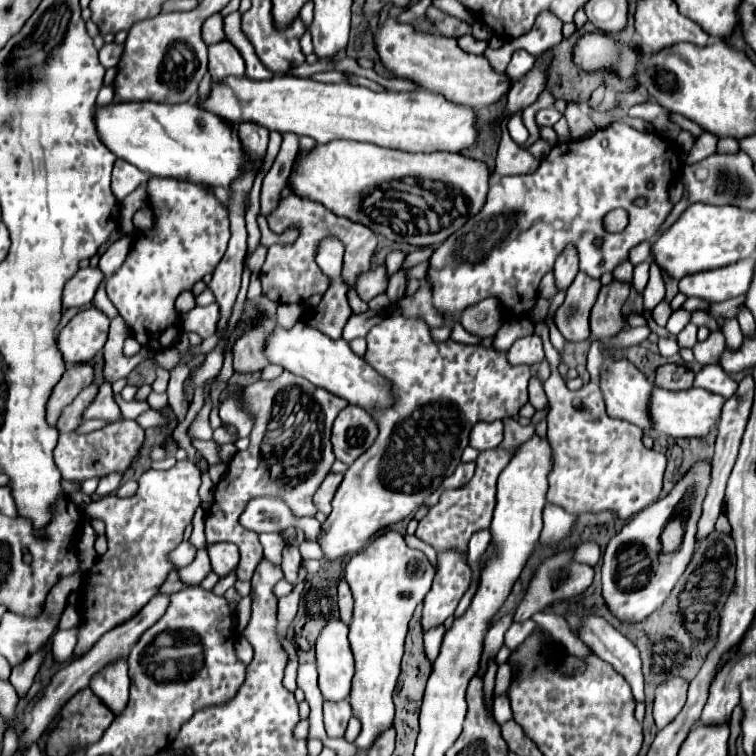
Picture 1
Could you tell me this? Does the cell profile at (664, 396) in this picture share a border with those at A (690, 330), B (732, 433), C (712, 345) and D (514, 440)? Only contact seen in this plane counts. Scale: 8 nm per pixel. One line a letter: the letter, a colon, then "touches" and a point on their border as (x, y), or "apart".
A: apart
B: touches (721, 413)
C: apart
D: apart

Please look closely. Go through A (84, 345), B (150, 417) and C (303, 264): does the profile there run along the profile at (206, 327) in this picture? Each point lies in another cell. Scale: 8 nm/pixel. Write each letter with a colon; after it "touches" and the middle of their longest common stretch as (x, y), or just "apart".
A: apart
B: apart
C: apart

